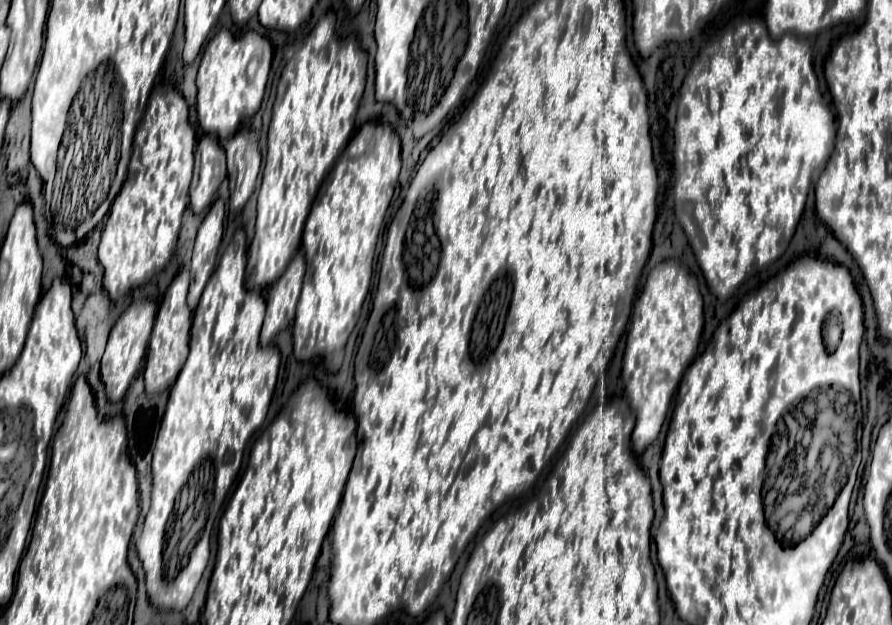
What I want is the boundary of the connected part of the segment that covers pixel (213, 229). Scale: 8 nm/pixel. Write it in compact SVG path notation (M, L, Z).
M216 198L198 228L198 236L196 236L196 244L194 244L192 268L190 268L192 284L190 284L190 294L188 294L190 310L196 308L200 294L202 294L208 278L214 272L222 232L224 232L224 200Z

